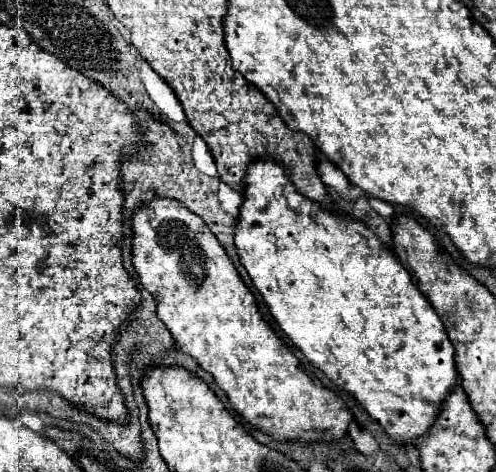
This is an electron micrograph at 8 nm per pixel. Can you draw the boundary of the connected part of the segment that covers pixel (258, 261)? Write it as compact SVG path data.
M275 161L251 163L251 169L247 169L245 185L247 187L245 187L245 197L243 197L243 205L241 205L241 215L239 215L239 223L235 227L235 247L237 247L237 253L239 253L243 267L247 269L249 277L253 279L253 285L257 287L257 291L263 295L263 299L265 299L271 315L275 317L277 325L281 327L281 331L293 341L293 345L319 371L323 371L337 387L341 387L343 391L353 395L363 405L363 409L371 415L371 419L375 419L397 445L405 447L405 445L415 443L423 435L427 435L427 431L431 431L431 427L435 425L435 419L439 417L443 401L459 385L459 375L457 375L457 367L455 367L455 359L453 359L453 355L455 355L453 343L447 339L445 327L443 327L441 319L437 317L437 313L433 311L433 307L429 305L429 301L423 299L419 289L413 285L407 269L397 261L395 255L391 255L381 245L381 241L363 223L359 223L355 219L347 219L339 213L329 213L329 211L321 209L319 205L315 205L311 199L303 197L295 189L295 185L289 181L283 167L279 167Z

